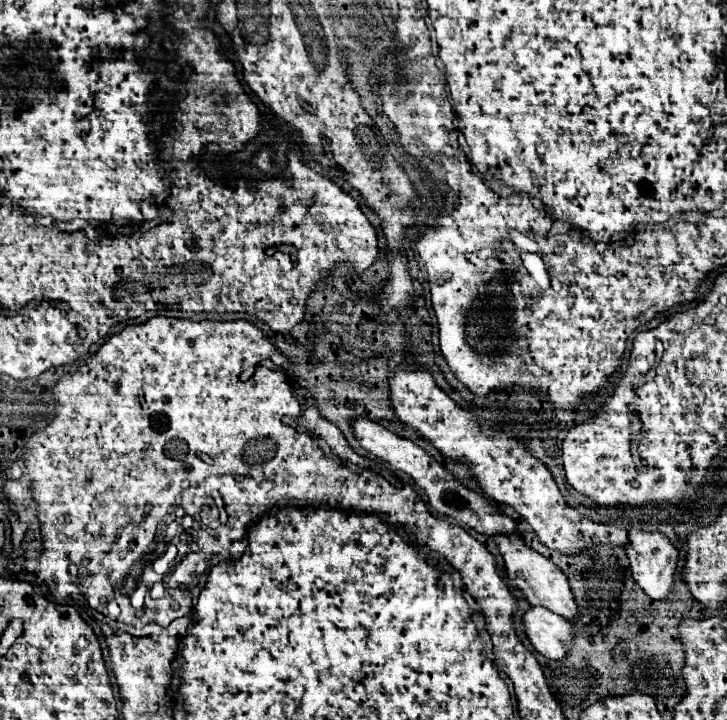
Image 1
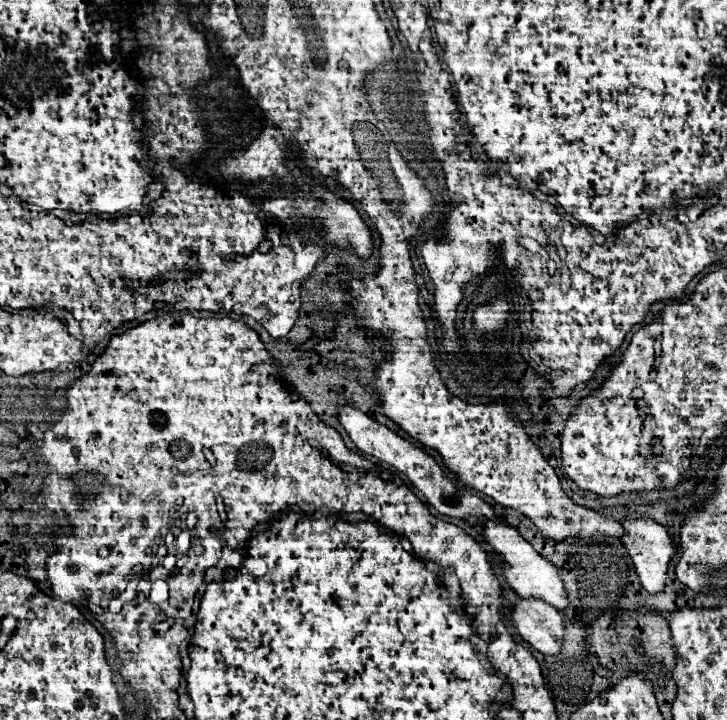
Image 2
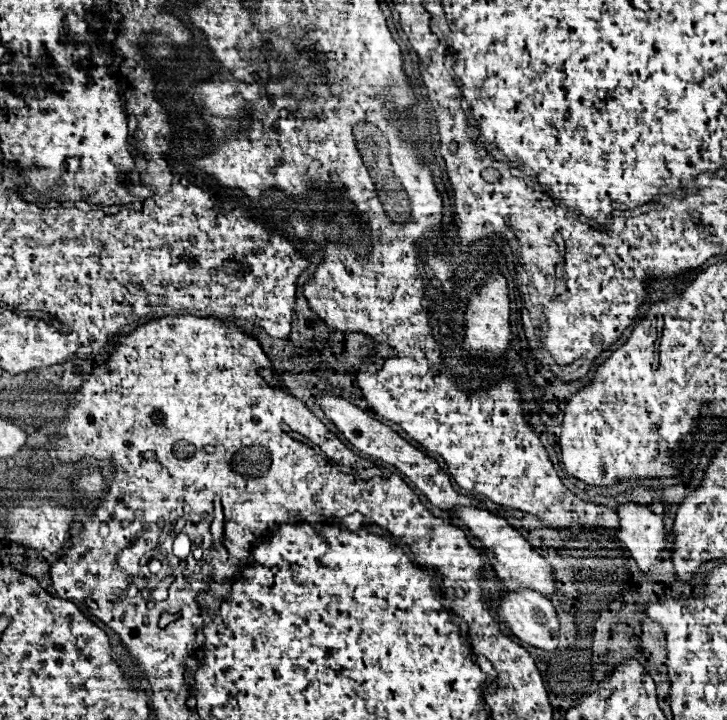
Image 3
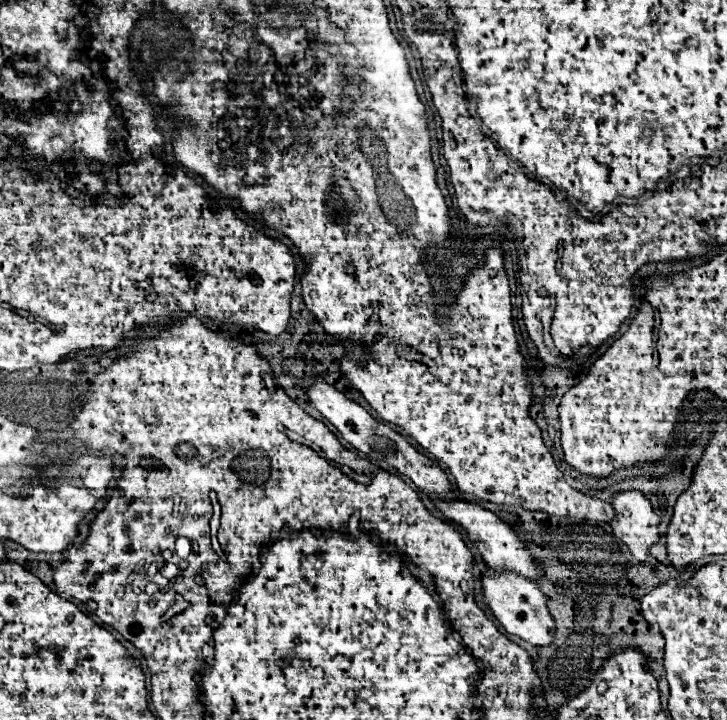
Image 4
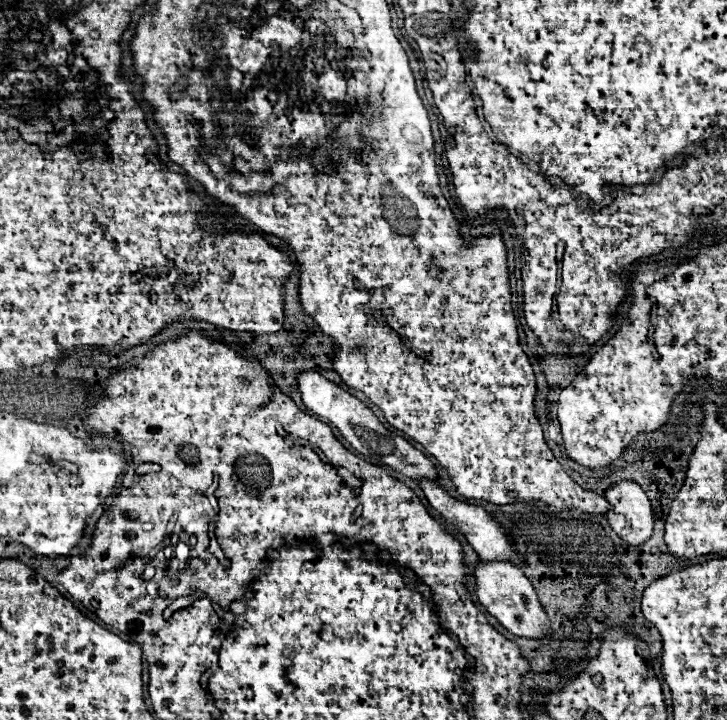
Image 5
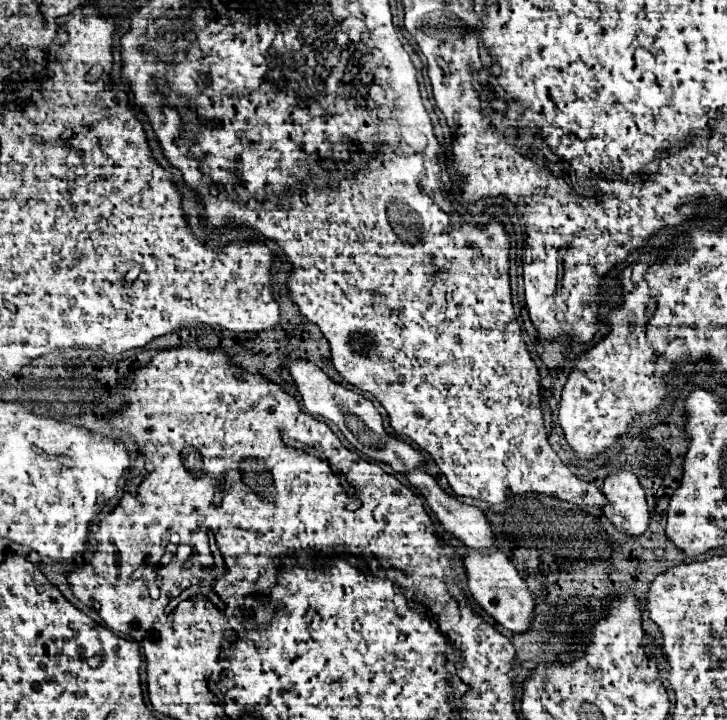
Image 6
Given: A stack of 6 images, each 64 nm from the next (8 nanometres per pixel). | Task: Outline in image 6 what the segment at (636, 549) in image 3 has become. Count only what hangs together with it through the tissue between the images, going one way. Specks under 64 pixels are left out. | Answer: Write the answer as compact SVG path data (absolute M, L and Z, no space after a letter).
M618 470L604 478L602 494L606 496L606 506L602 506L604 516L624 534L638 536L648 528L648 506L644 490L632 472Z

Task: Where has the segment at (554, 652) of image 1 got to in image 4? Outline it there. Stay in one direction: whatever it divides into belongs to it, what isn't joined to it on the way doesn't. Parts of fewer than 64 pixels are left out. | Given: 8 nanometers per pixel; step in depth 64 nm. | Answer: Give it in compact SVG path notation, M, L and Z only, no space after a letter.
M490 568L482 576L482 594L484 602L498 618L498 622L506 628L508 634L514 634L530 644L548 646L554 642L554 620L546 608L546 598L538 590L538 586L516 572L498 572Z

